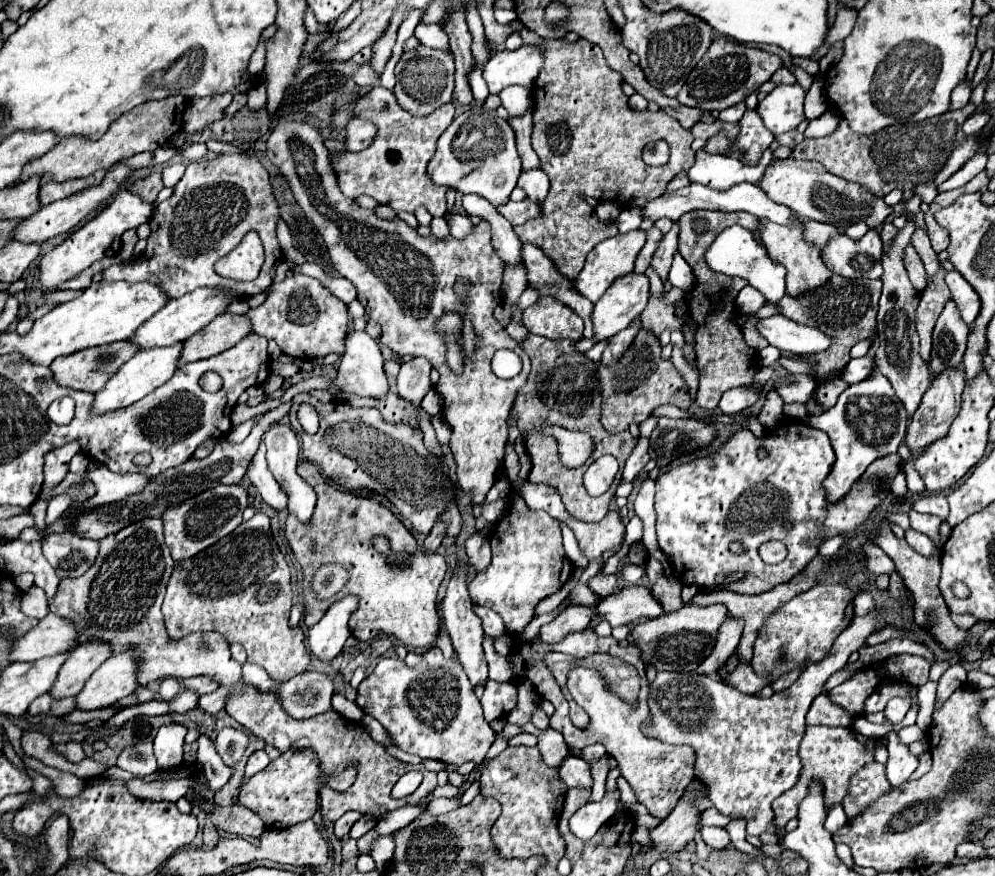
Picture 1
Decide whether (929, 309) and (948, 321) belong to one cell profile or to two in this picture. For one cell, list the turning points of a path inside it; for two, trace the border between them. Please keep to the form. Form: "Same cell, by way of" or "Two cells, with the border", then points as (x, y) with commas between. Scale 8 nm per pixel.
Two cells, with the border (927, 362), (932, 350), (933, 330), (936, 326), (938, 317), (942, 314), (942, 311), (944, 310), (946, 303), (949, 303), (951, 300), (953, 300)

